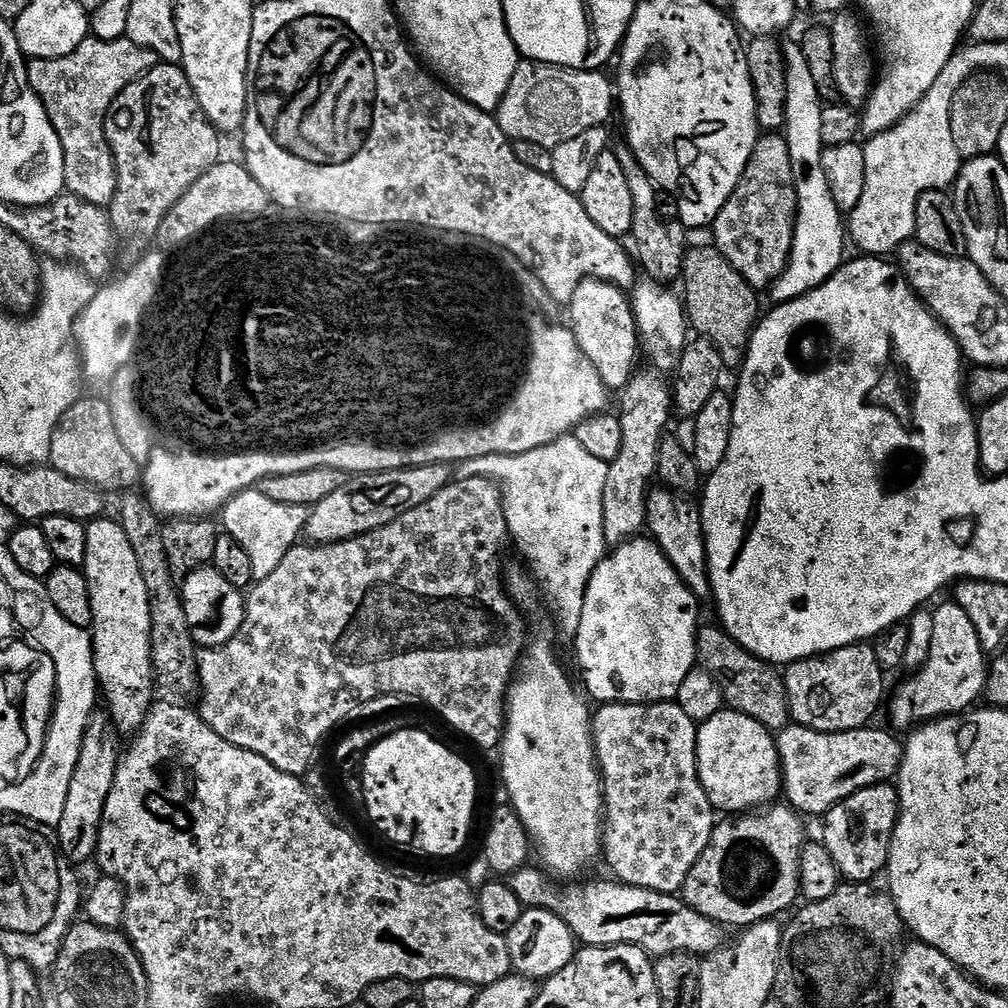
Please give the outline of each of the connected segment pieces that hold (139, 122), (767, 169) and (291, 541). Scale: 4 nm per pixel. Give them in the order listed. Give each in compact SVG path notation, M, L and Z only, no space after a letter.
M157 63L133 84L127 84L113 104L116 108L110 106L112 120L107 117L104 120L104 133L106 138L112 136L112 143L108 145L110 151L116 148L112 153L116 161L116 176L124 176L124 180L116 180L116 183L124 188L124 196L160 196L160 204L175 206L172 200L179 202L176 196L183 198L192 183L221 159L221 137L205 118L188 75L180 64Z
M764 134L759 137L748 159L746 170L726 206L716 215L710 225L714 247L728 259L730 266L742 274L742 278L753 286L771 285L776 277L784 273L788 255L792 252L792 230L796 224L796 187L792 184L792 163L788 142L780 134Z
M258 490L237 492L222 509L224 515L223 531L233 536L250 554L250 566L254 566L254 577L263 578L274 574L274 570L286 558L286 554L297 547L304 525L308 522L309 509L302 506L286 506L273 502Z

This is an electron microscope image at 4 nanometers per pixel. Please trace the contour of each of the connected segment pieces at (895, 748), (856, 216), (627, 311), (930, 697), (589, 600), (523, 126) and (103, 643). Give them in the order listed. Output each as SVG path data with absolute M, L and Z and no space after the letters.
M792 722L787 728L779 729L775 741L776 749L780 751L782 792L785 797L788 795L787 803L797 813L805 812L820 818L858 790L891 781L904 761L904 744L876 727L865 726L849 732L819 732Z
M969 43L967 47L961 47L949 58L938 82L930 86L923 100L899 124L871 137L863 145L865 186L846 224L851 243L853 240L861 253L884 258L889 255L887 252L895 253L909 243L916 231L914 210L921 194L931 188L948 190L955 185L962 157L952 133L952 93L977 70L996 70L1004 60L1001 45Z
M584 278L577 283L572 297L566 305L567 323L574 338L590 358L590 362L600 372L600 377L609 390L623 390L630 379L629 373L620 372L620 368L628 368L636 358L638 335L632 315L632 305L625 289L610 280Z
M955 602L940 604L932 616L932 636L928 640L928 659L912 679L912 700L904 696L904 712L908 704L929 721L953 714L963 714L973 707L976 696L983 697L988 686L990 660L984 651L978 630L970 622L970 614Z
M628 538L615 545L597 565L586 586L581 625L574 635L576 664L584 675L583 691L600 704L671 701L679 693L682 682L686 682L686 674L690 674L698 664L698 601L656 541L652 538L640 539Z
M524 62L502 98L495 123L515 142L538 142L538 146L554 149L570 138L591 133L591 128L604 124L614 112L614 84L600 70L558 68L555 64Z
M97 518L86 527L86 558L82 565L84 576L88 579L90 606L92 607L92 627L90 629L90 653L94 658L99 691L108 699L107 711L113 724L124 734L139 732L144 720L152 710L152 639L150 638L150 598L142 570L138 570L138 557L126 538L126 530L119 519Z

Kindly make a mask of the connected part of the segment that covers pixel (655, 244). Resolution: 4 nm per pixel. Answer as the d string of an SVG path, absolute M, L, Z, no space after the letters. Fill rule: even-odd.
M620 142L620 145L615 145L614 151L626 176L626 183L630 186L630 199L634 204L630 240L636 243L635 255L638 257L639 267L640 264L644 267L643 275L647 279L657 282L679 281L684 269L686 252L672 252L670 228L668 224L664 225L664 220L660 217L660 204L656 201L658 189L627 143ZM638 255L640 255L640 260Z

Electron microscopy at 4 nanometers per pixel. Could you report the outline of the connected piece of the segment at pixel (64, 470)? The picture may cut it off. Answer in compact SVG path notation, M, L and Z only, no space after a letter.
M107 399L77 400L53 430L51 467L70 478L83 480L104 490L122 487L130 464L127 453L120 449L118 432Z

